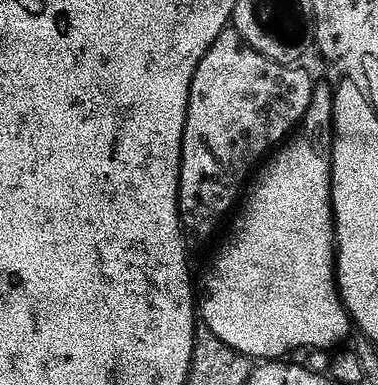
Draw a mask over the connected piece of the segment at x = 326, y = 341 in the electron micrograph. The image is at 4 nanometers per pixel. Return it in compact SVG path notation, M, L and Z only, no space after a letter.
M319 84L301 125L261 166L262 174L260 169L258 182L257 177L253 182L254 190L252 185L245 194L242 217L233 218L234 226L222 250L203 275L202 285L200 281L196 305L200 310L201 324L210 329L220 343L228 343L232 351L270 363L275 359L289 358L286 356L297 349L330 349L340 344L352 330L352 318L342 304L336 280L334 204L330 194L330 153L333 150L334 89Z

